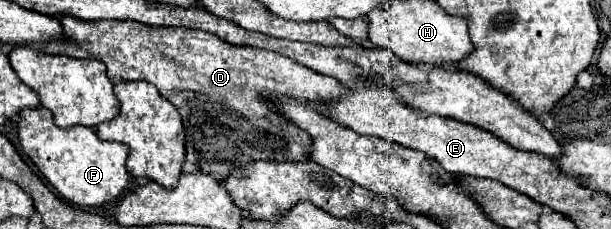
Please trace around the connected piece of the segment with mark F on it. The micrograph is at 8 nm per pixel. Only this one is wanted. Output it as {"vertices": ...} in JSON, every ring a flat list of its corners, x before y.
{"vertices":[[46,107,20,111,18,137,24,153,34,161,40,173,54,185,54,189,66,201,80,207,100,207,102,203,118,201,130,185,126,171,128,147,124,143,110,143,98,139,90,127,62,129,54,123,54,115]]}

